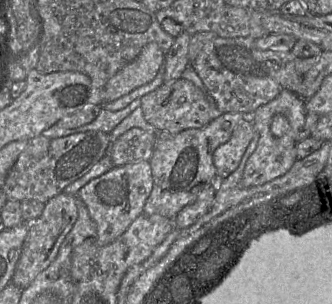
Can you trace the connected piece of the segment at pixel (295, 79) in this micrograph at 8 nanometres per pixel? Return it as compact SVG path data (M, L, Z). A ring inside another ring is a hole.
M217 36L204 46L190 64L201 78L207 95L222 113L240 112L247 116L273 100L282 90L299 93L303 75L295 69L290 51L260 50L251 37Z

